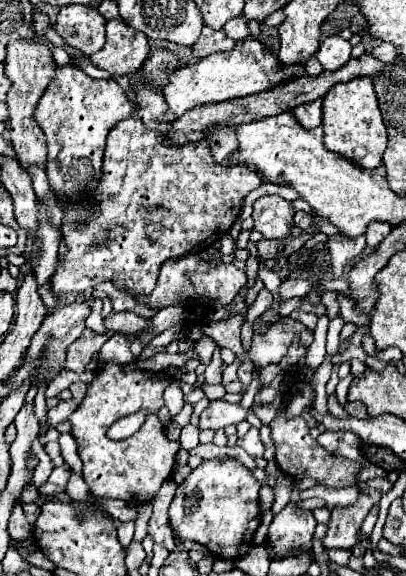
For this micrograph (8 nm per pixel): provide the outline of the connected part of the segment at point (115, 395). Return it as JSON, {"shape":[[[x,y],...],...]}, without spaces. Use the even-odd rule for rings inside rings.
{"shape":[[[106,364],[88,384],[86,398],[68,420],[72,424],[72,434],[78,440],[78,454],[84,462],[84,482],[92,494],[104,498],[124,498],[130,504],[140,506],[150,502],[162,482],[172,474],[180,444],[166,438],[164,426],[156,416],[164,406],[162,394],[168,384],[170,376],[166,372],[122,372],[120,364]],[[140,410],[146,410],[146,422],[136,434],[124,440],[110,440],[106,436],[106,430],[118,418]]]}

